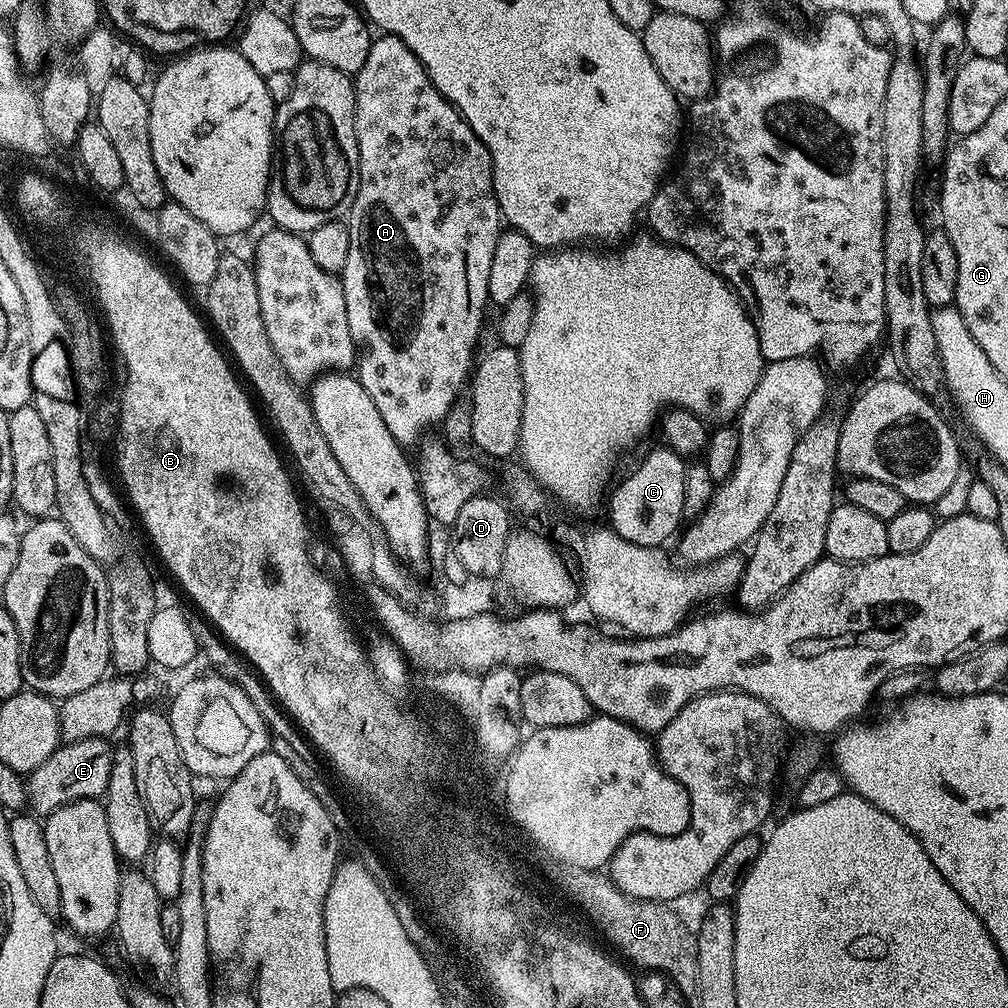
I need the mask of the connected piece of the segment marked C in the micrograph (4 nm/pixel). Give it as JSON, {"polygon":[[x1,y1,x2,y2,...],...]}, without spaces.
{"polygon":[[657,446,652,448,636,464,636,469,617,486,611,489,608,500,608,520,611,529,625,540,639,546,661,547,681,531,684,515,684,491,686,478,685,457,674,450]]}

